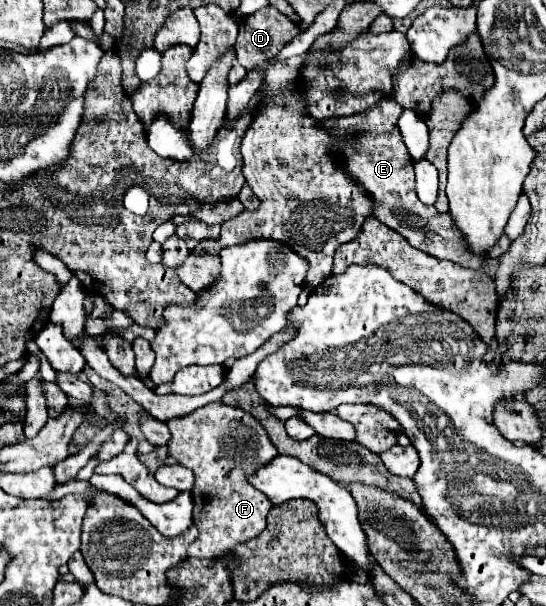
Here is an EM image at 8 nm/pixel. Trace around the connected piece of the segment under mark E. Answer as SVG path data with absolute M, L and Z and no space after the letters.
M384 99L374 109L368 109L366 113L324 119L322 123L332 133L338 133L338 135L346 135L352 131L360 135L360 141L354 147L344 145L340 155L350 177L354 177L370 195L374 195L376 219L380 219L384 225L388 225L390 229L406 237L406 241L412 247L432 257L452 261L468 269L480 269L480 265L484 263L484 257L470 257L470 253L466 253L466 245L462 245L462 237L458 237L458 229L454 229L450 215L438 213L434 205L424 205L416 195L414 161L404 145L404 139L398 127L398 119L402 111L404 109L394 99Z

